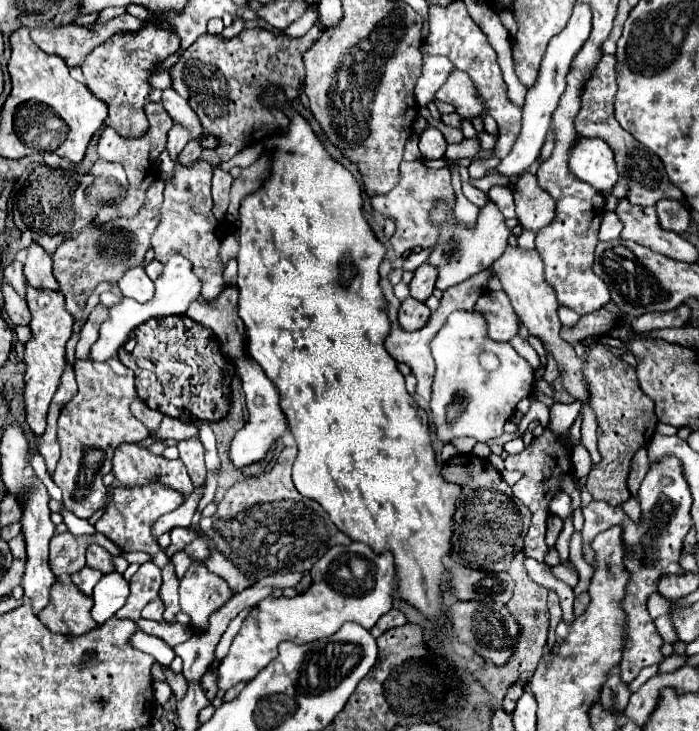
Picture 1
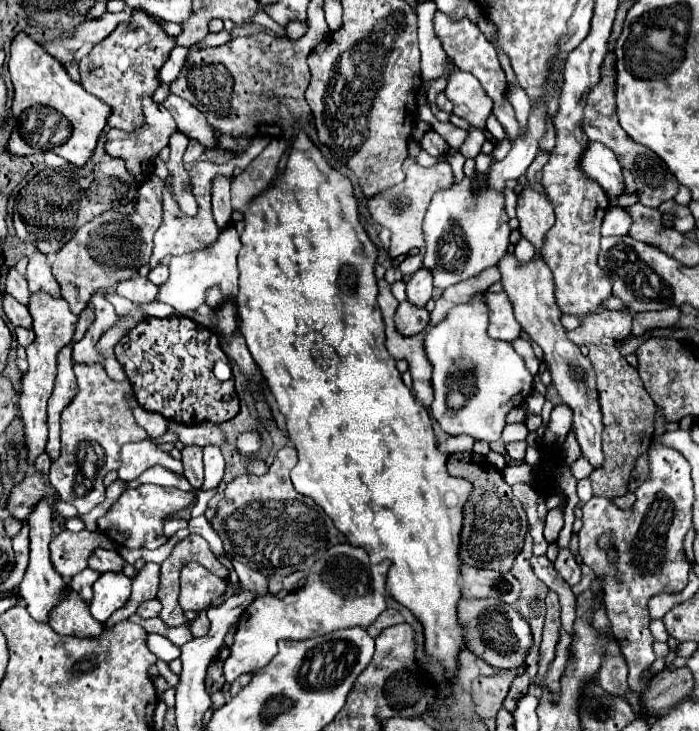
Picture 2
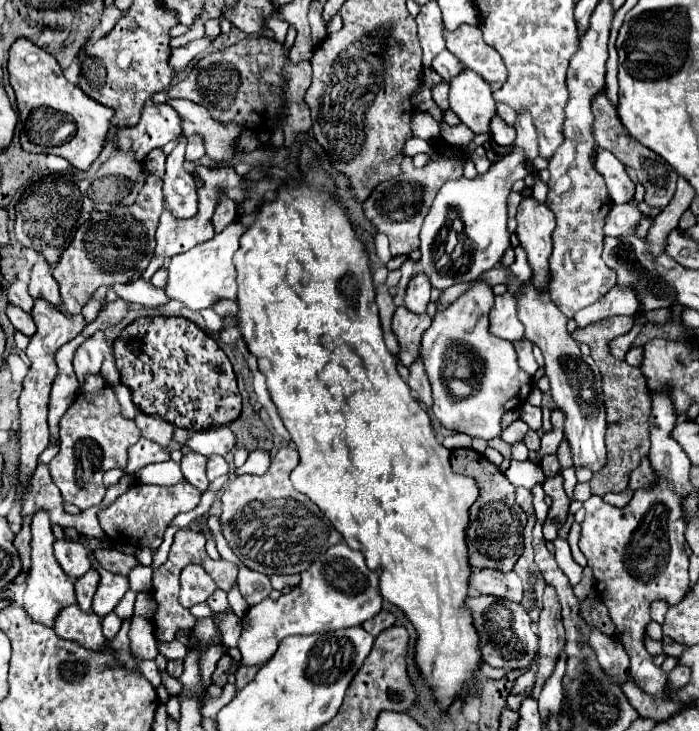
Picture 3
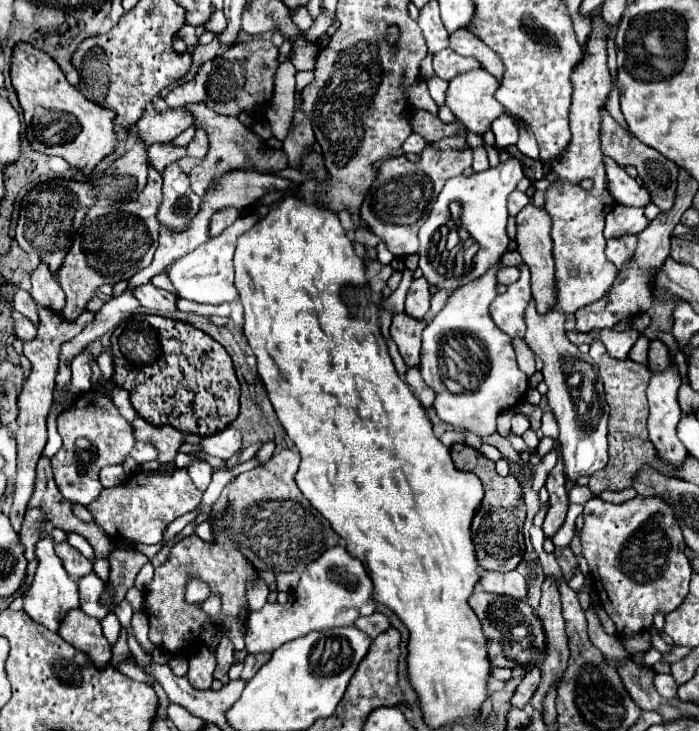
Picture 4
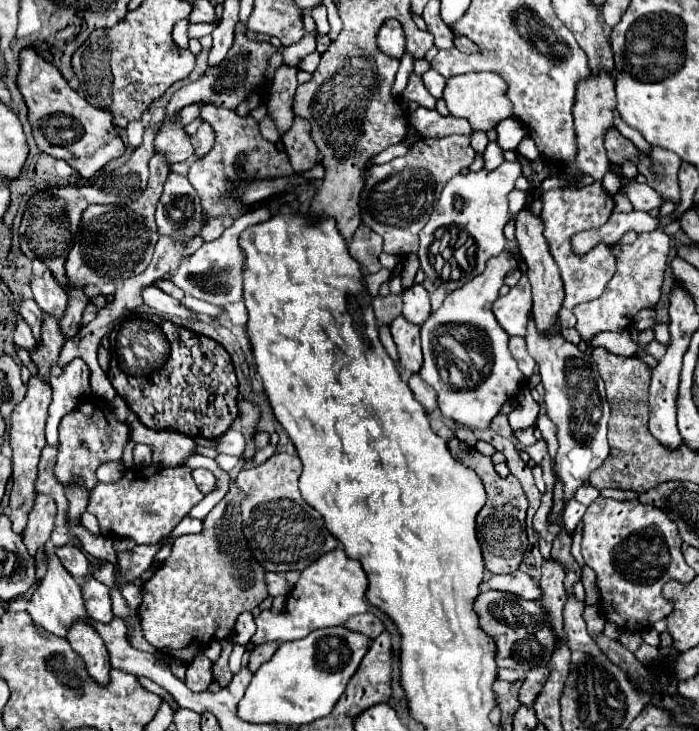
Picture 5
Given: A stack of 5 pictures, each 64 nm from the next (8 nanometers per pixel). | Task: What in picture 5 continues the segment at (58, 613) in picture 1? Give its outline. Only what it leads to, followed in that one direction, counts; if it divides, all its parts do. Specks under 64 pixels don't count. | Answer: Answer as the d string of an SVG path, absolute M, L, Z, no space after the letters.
M76 620L66 634L66 640L74 648L74 652L78 652L84 658L88 674L98 684L108 684L110 654L106 652L106 646L102 644L98 630L86 620Z

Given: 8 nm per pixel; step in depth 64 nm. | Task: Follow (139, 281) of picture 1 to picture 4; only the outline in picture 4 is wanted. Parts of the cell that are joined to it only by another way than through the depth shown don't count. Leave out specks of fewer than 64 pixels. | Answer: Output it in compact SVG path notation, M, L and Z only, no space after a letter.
M142 284L142 286L134 288L132 294L140 302L140 306L150 308L150 310L168 310L170 312L176 308L176 296L172 292L156 288L152 284Z

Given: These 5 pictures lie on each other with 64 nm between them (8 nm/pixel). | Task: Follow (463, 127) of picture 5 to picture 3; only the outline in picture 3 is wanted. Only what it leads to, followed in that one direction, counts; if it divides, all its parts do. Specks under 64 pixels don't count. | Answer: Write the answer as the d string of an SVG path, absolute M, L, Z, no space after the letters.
M416 112L416 114L412 116L412 134L414 134L416 138L422 138L422 140L438 138L438 136L440 136L440 124L438 124L430 114Z

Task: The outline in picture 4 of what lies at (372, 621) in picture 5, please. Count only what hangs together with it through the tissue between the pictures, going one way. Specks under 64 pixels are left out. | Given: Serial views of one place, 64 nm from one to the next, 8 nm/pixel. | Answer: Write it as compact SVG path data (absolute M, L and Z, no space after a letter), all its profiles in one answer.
M376 612L376 614L372 614L372 616L362 616L360 620L354 622L354 626L360 628L362 632L366 632L368 636L376 638L380 632L386 632L386 630L390 628L390 620L388 620L386 614Z

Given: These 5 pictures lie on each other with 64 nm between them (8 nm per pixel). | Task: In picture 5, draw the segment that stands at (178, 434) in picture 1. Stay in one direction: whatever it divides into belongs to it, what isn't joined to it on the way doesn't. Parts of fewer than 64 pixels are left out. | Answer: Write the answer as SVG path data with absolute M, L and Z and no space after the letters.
M228 430L216 440L216 450L218 454L230 454L230 456L240 456L244 452L244 436L238 430Z

